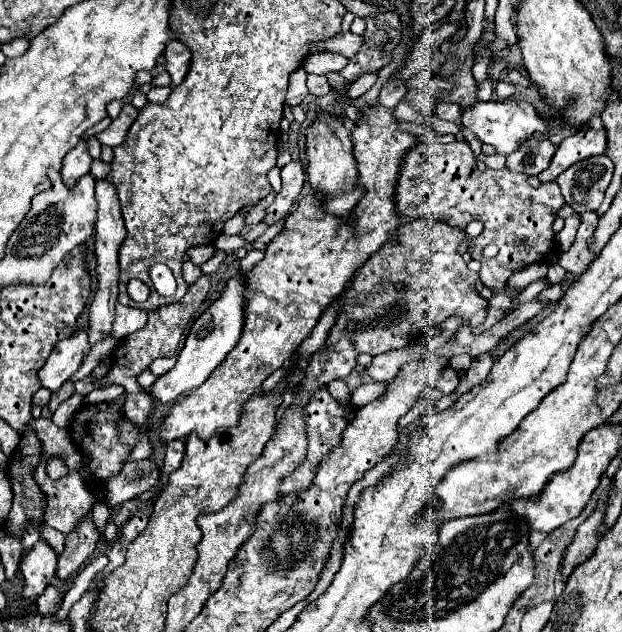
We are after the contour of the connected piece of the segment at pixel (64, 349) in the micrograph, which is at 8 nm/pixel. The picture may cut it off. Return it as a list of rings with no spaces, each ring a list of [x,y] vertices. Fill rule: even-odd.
[[[78,330],[66,340],[60,340],[52,354],[48,356],[44,368],[38,372],[40,382],[50,392],[56,392],[82,364],[82,360],[88,356],[92,344],[88,342],[86,330]]]

